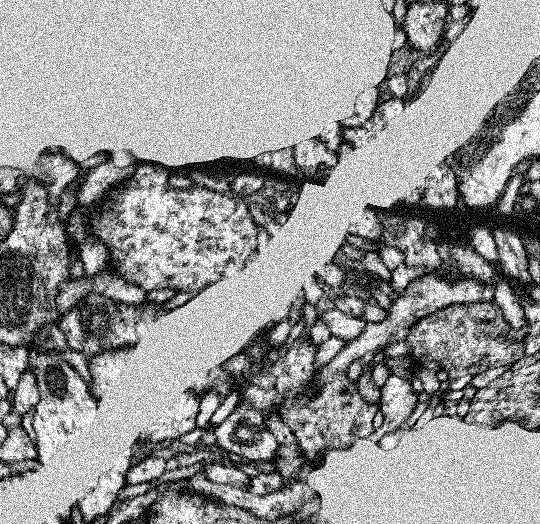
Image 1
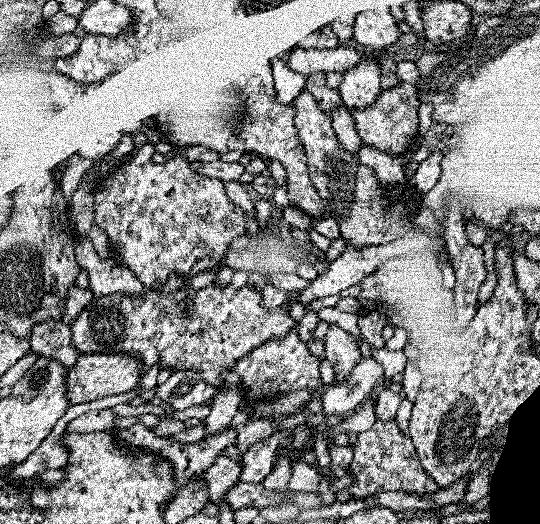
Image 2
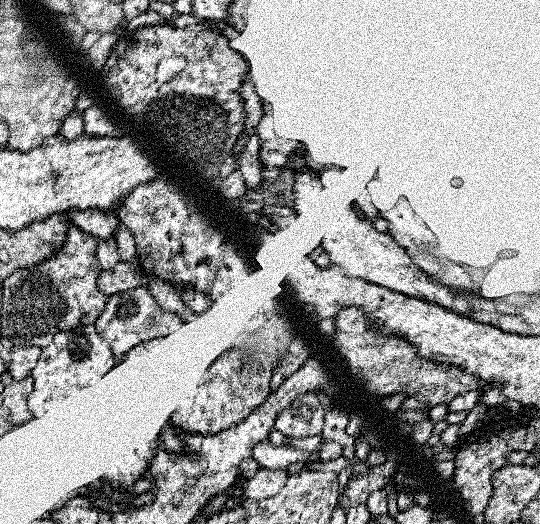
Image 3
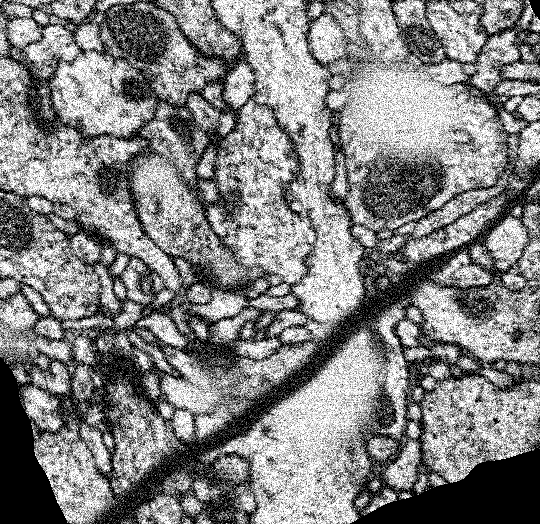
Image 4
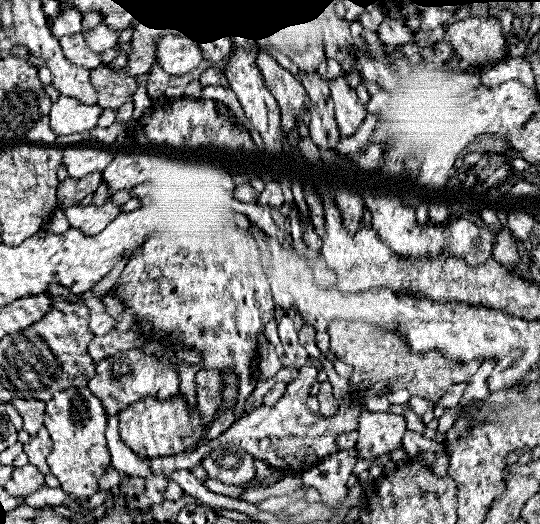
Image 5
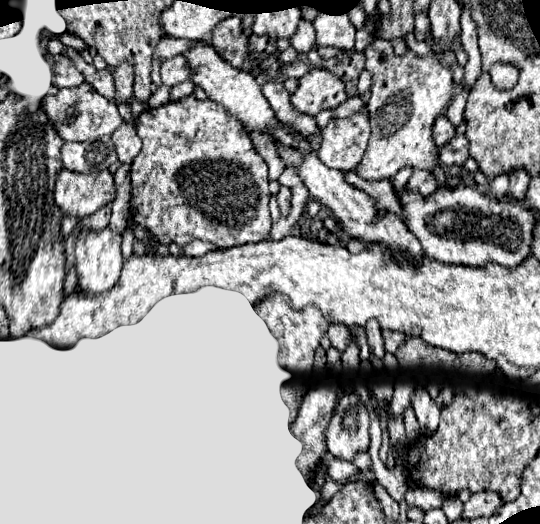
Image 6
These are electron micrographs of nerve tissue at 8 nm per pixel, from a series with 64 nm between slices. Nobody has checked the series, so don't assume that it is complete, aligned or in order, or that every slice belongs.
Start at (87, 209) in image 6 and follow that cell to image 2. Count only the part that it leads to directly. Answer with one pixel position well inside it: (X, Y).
(106, 17)

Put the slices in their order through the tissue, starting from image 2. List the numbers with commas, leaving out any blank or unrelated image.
2, 1, 5, 3, 4, 6

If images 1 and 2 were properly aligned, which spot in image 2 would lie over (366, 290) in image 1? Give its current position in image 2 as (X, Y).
(305, 252)

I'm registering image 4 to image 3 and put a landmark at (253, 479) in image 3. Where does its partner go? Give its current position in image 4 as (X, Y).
(90, 238)

